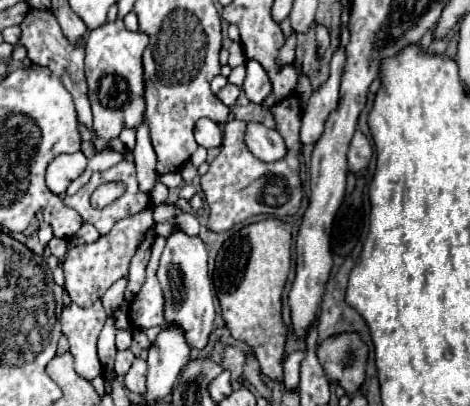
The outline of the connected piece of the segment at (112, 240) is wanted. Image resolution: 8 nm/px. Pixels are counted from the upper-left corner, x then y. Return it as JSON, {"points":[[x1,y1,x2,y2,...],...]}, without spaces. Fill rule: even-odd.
{"points":[[147,207,145,211,131,215,129,219,121,219,113,231,109,235,103,235,97,243,91,245,81,245,81,247,73,247,67,249,67,241,65,239,57,239,53,237,49,243,49,249,55,257,65,255,67,261,63,265,63,273,65,273,65,289,69,291,69,297,73,303,81,305,81,307,91,307,97,299,103,297,103,293,117,281,121,279,121,275,127,275,129,271,129,261,135,255,135,249,139,245,141,235,145,233,145,229,149,229,151,225,155,225,153,221,153,211]]}

